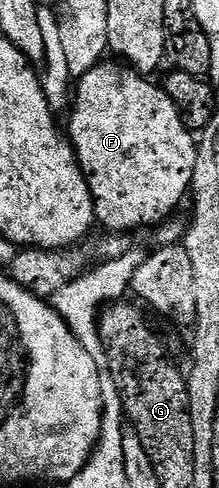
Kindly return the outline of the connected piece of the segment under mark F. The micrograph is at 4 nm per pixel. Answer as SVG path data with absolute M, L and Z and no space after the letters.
M99 62L85 76L76 80L71 95L67 135L71 140L73 154L77 157L77 164L88 178L96 222L102 223L105 226L102 228L113 233L133 233L136 227L147 227L151 223L157 225L170 218L176 212L173 210L180 205L181 198L190 194L198 140L194 133L192 135L185 128L181 120L182 112L164 86L157 84L156 87L152 78L120 62L107 62Z

